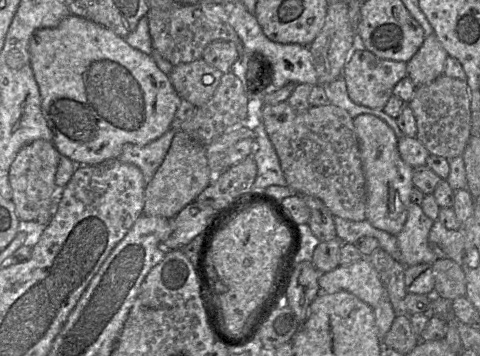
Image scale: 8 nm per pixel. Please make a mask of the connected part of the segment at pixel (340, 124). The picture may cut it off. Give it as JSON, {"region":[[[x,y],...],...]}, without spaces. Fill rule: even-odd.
{"region":[[[287,102],[276,105],[255,103],[255,110],[259,111],[259,117],[279,158],[287,186],[295,194],[320,199],[333,217],[354,222],[366,220],[366,182],[353,118],[346,110],[327,104],[317,107],[310,106],[305,112],[296,113]]]}

